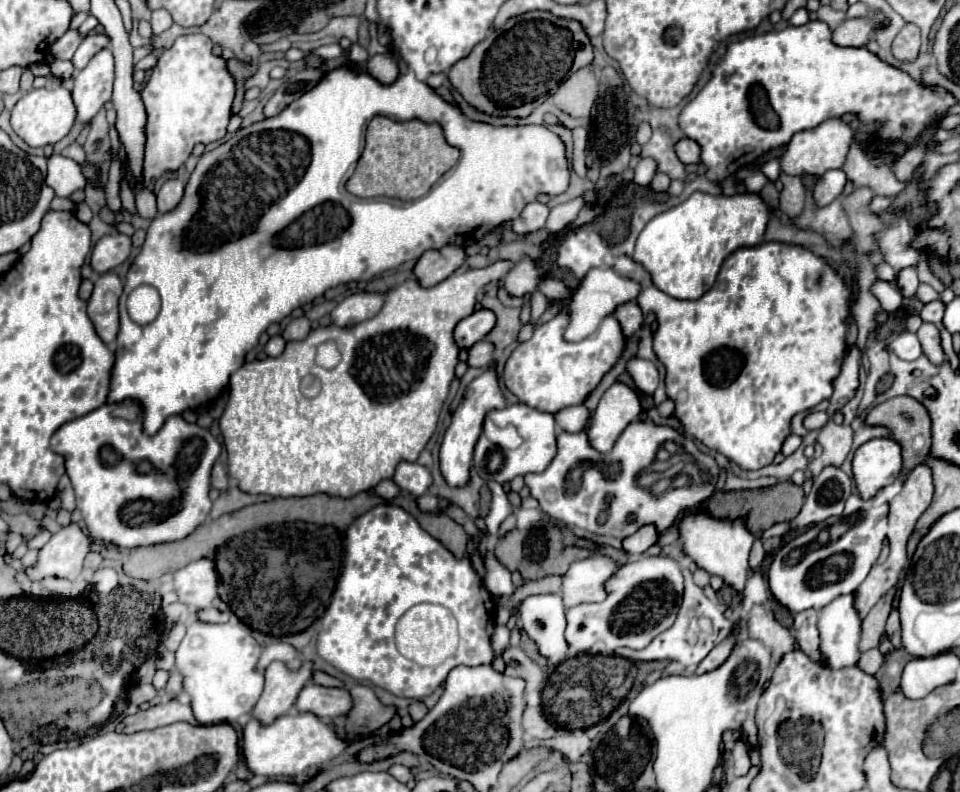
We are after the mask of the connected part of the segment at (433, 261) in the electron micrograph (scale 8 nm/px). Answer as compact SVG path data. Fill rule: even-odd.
M443 246L441 250L427 250L417 260L413 274L421 286L435 286L463 264L465 252L457 246Z

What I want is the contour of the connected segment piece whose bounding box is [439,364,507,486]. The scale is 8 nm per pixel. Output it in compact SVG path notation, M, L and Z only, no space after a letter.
M491 364L479 378L475 378L467 390L465 396L461 400L461 404L457 406L451 426L445 432L443 444L441 444L441 452L439 452L439 464L441 464L441 474L445 476L449 486L463 486L469 480L469 468L471 468L471 454L473 454L473 446L481 434L483 428L483 420L485 414L493 408L505 408L505 396L501 392L499 380L497 380L497 364Z

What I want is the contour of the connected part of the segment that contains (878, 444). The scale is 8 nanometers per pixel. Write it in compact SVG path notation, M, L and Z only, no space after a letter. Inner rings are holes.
M873 438L853 456L853 478L861 498L875 496L883 486L897 480L903 468L901 446L893 438Z

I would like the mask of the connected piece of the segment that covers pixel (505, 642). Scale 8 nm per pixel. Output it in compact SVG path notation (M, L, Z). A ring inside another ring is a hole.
M497 626L495 628L495 634L491 638L491 644L493 644L493 652L495 652L495 658L501 656L501 652L509 646L509 630L505 626Z

